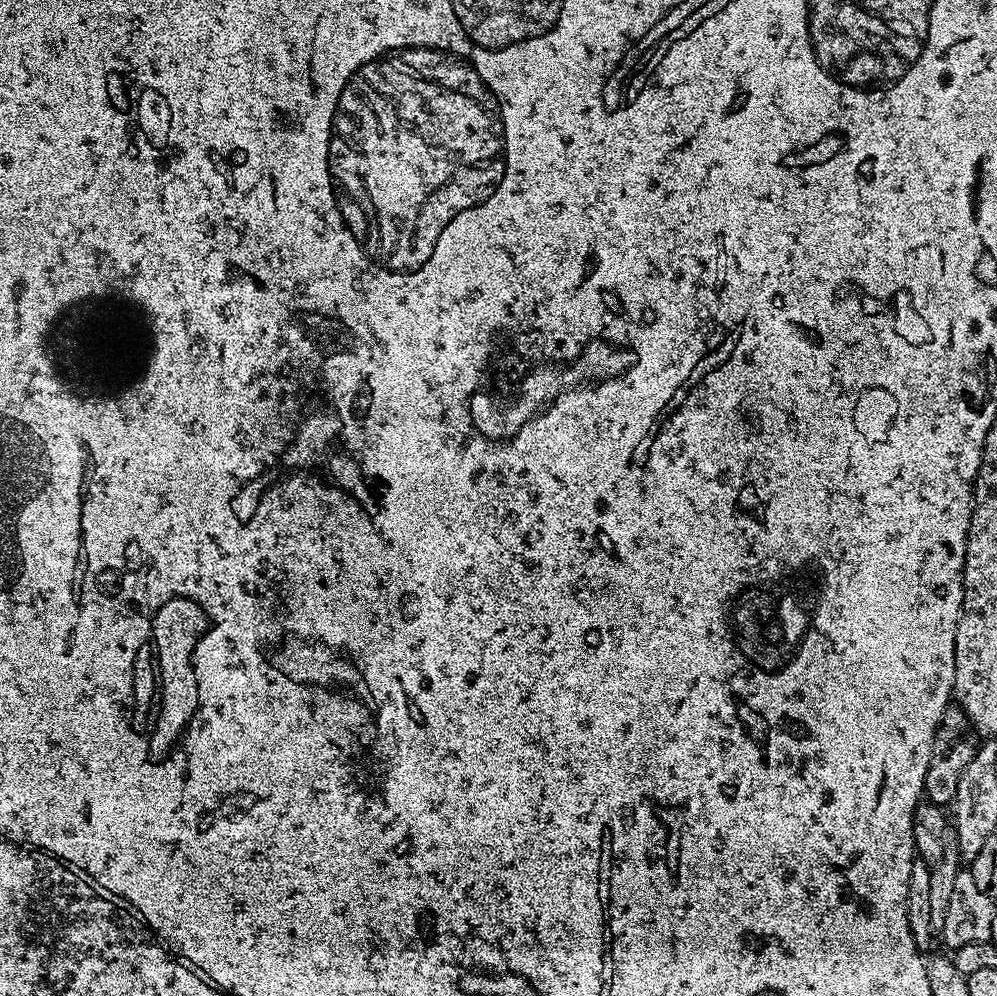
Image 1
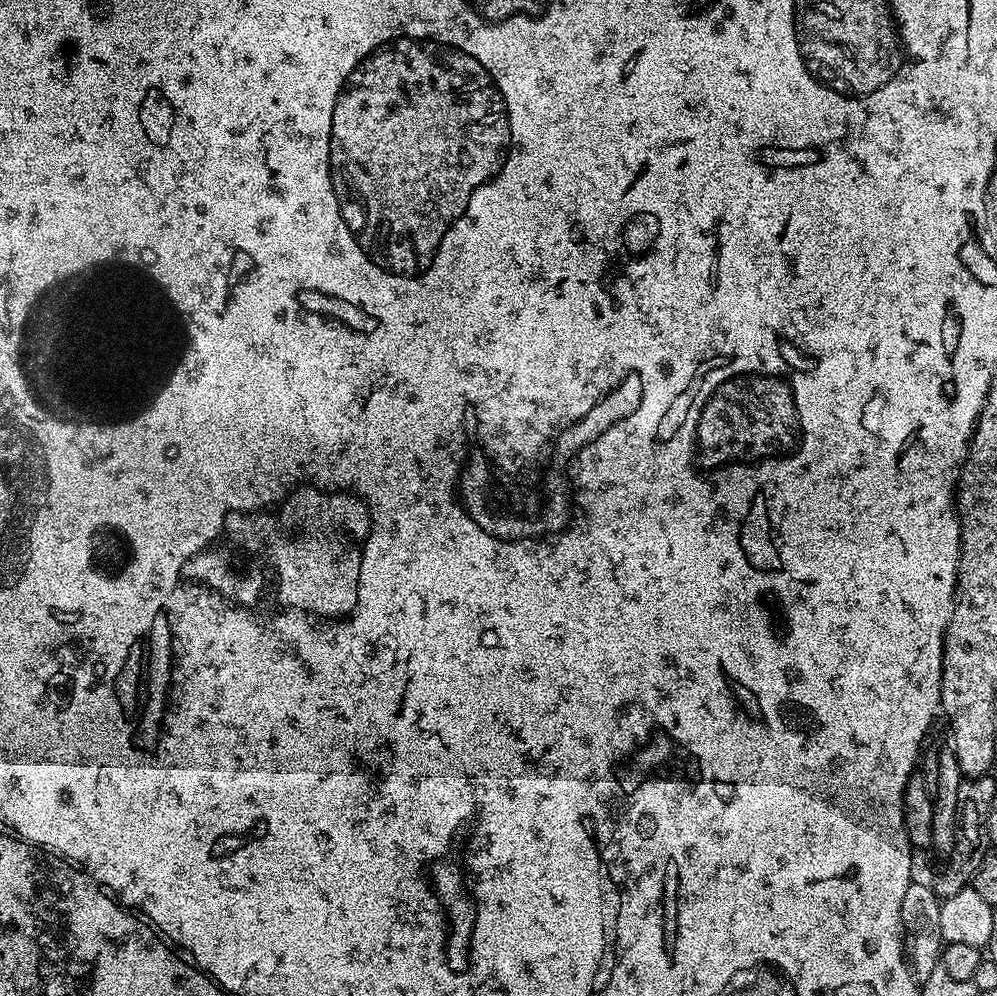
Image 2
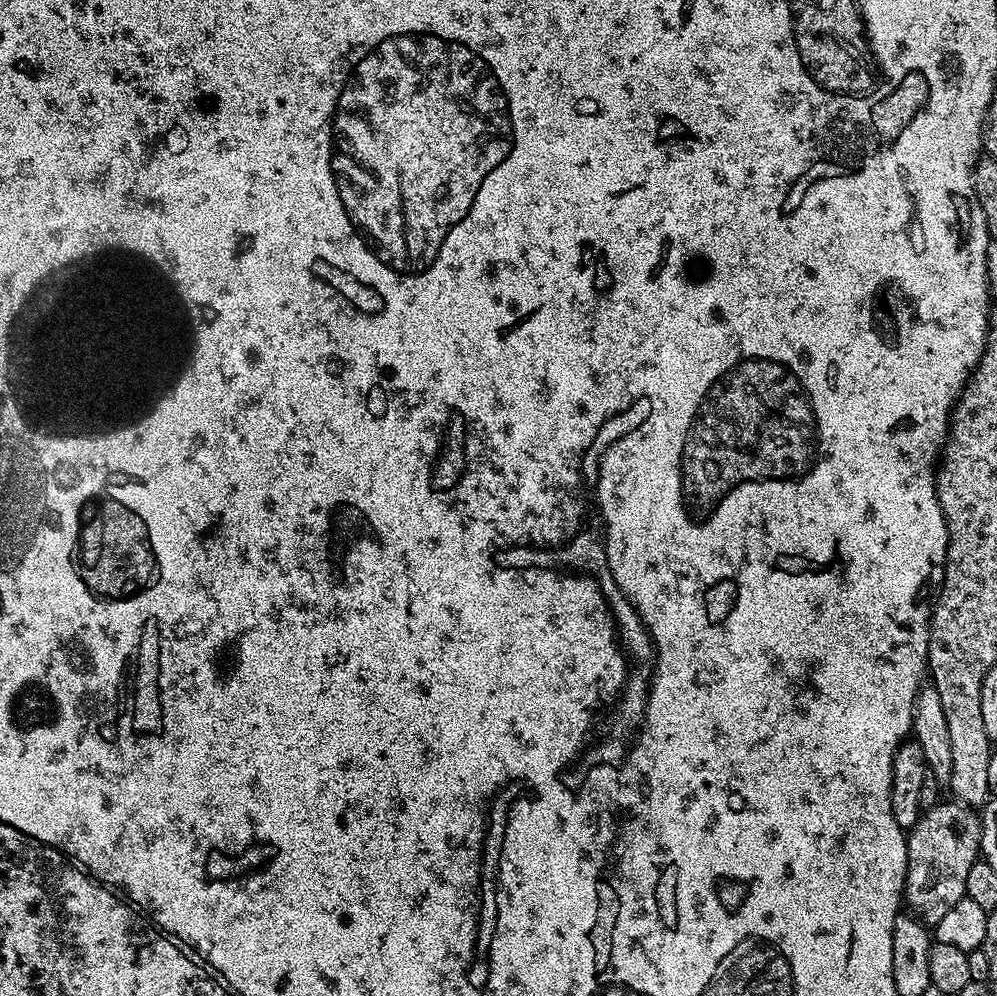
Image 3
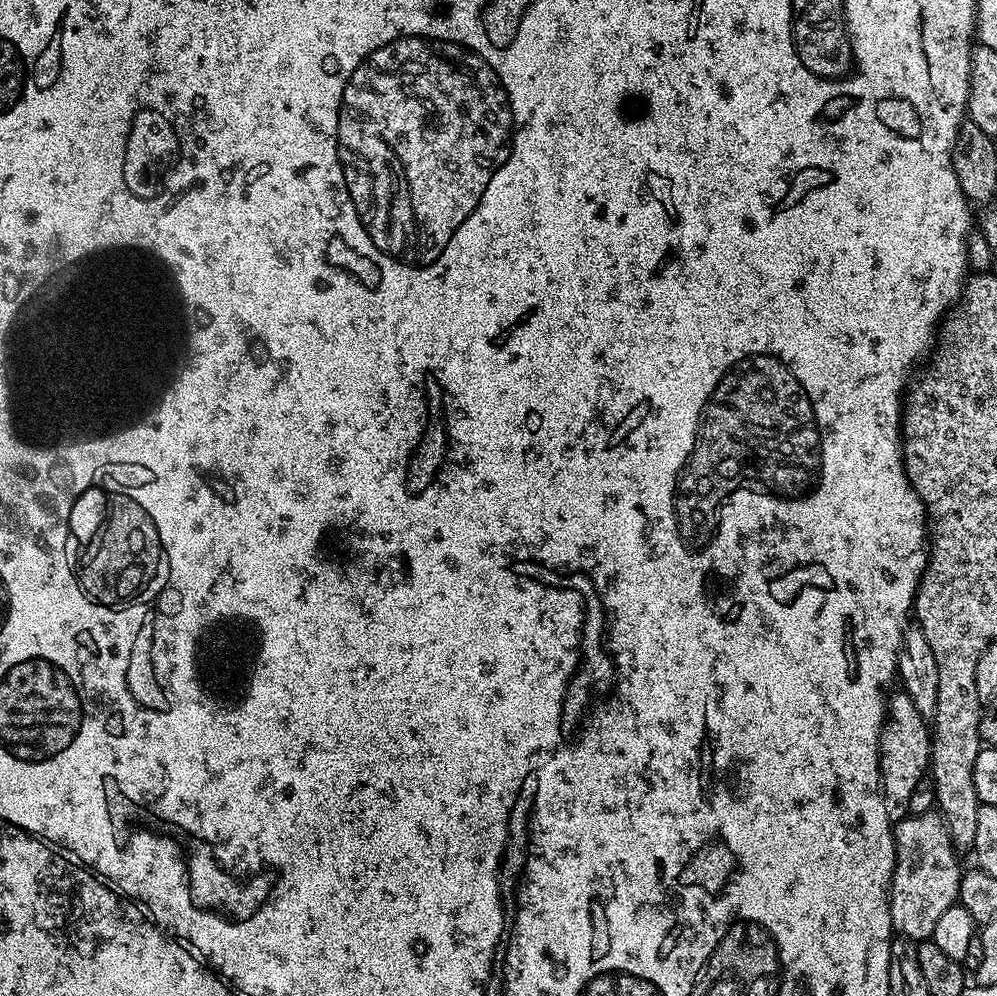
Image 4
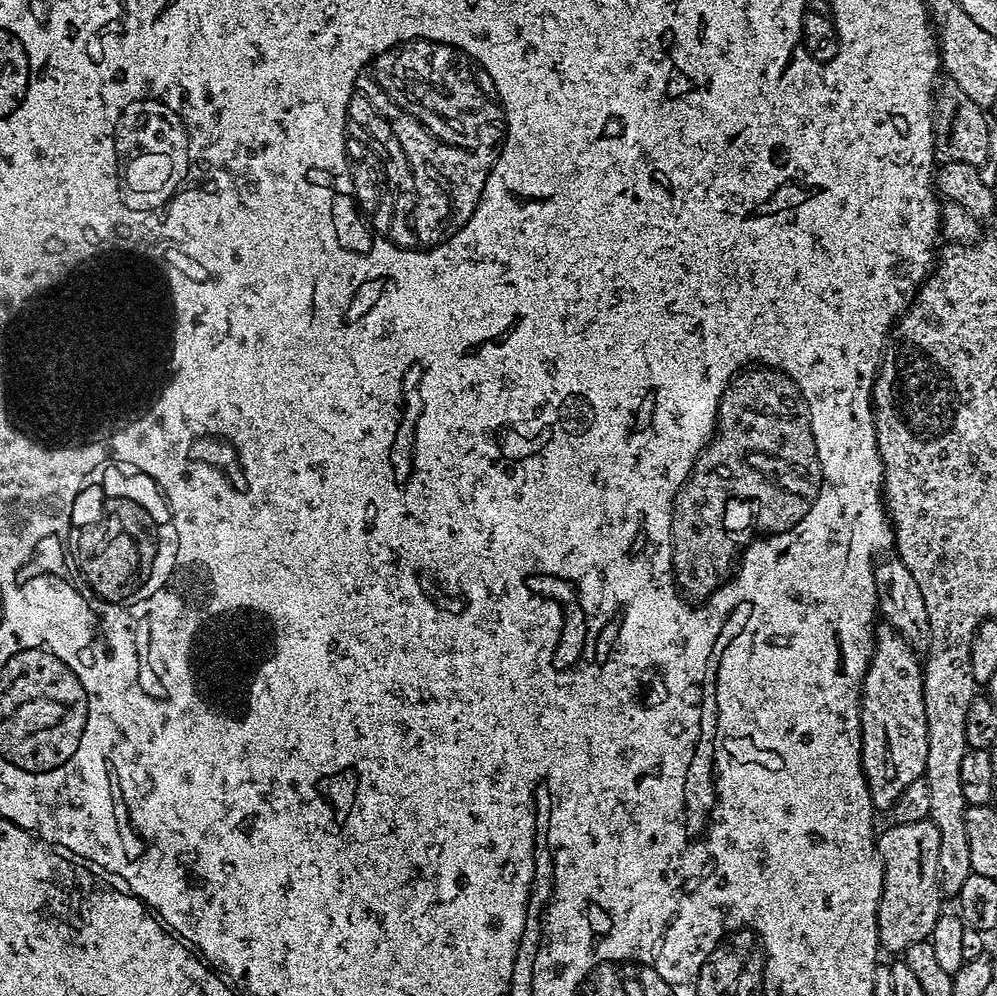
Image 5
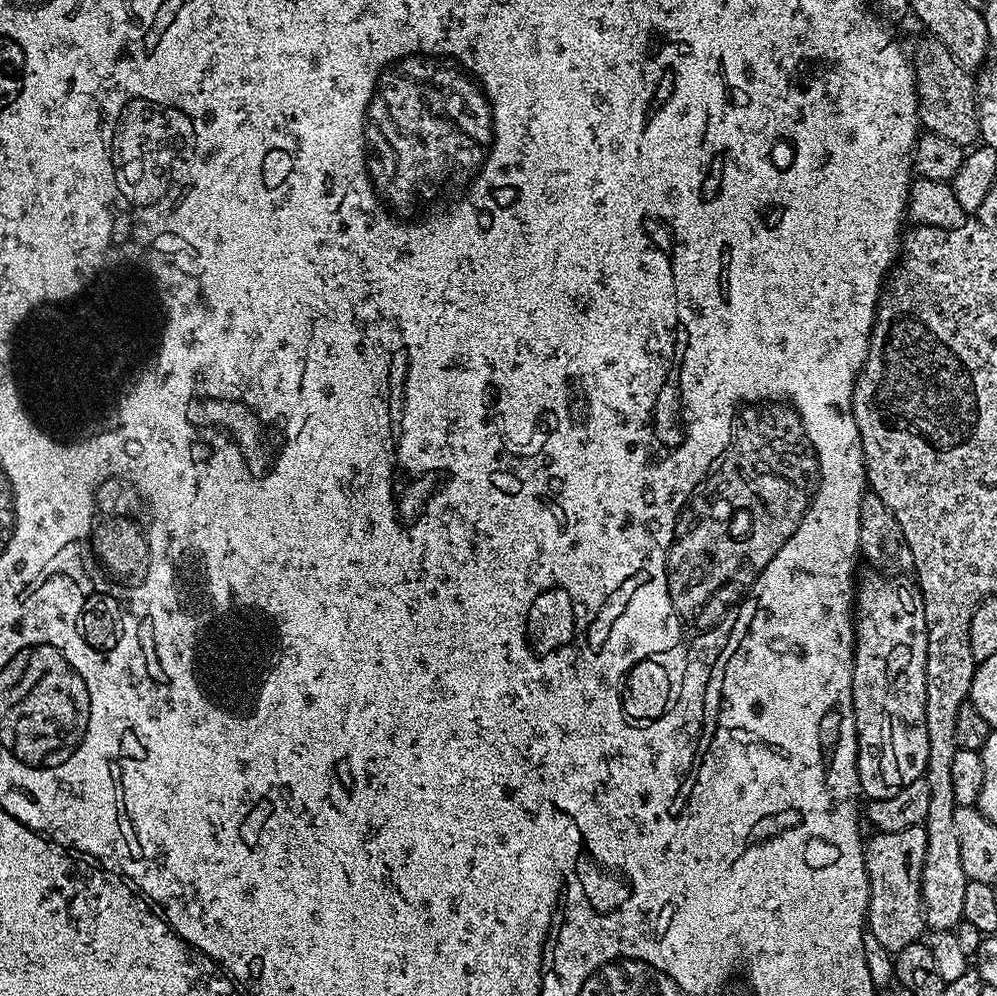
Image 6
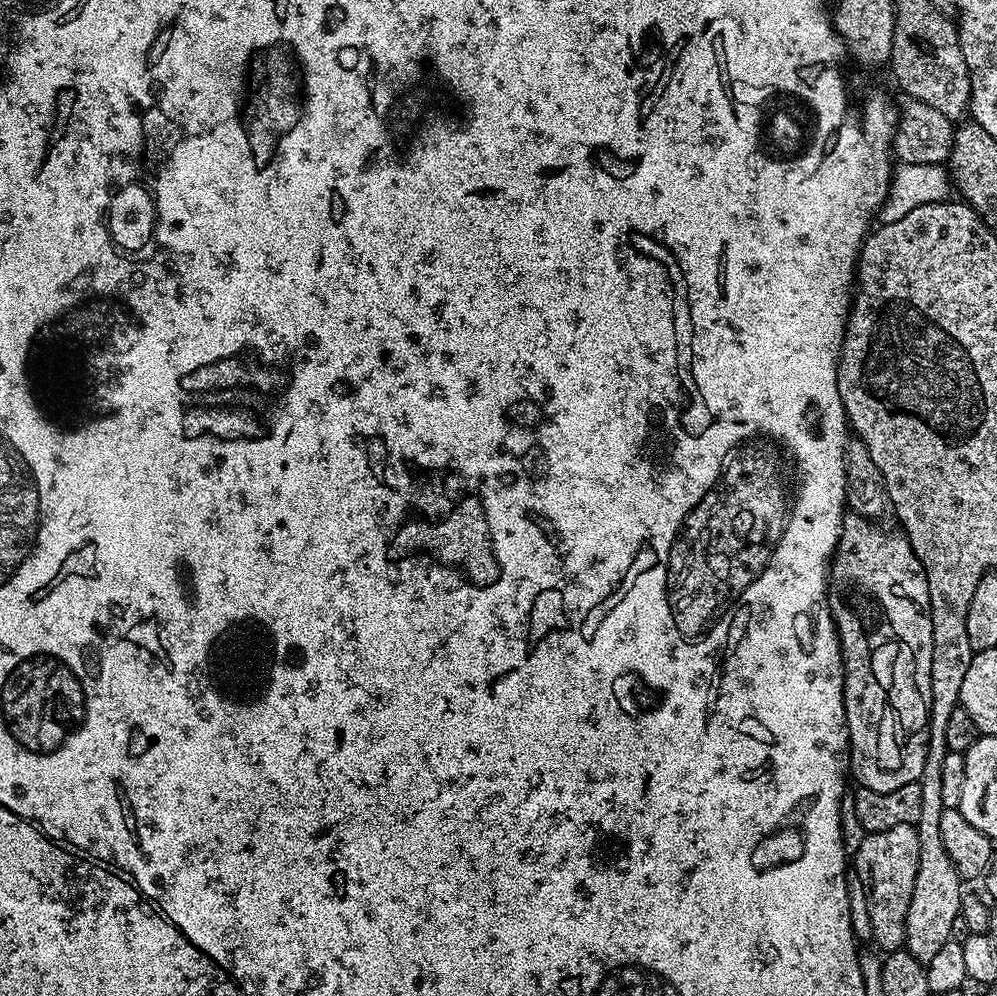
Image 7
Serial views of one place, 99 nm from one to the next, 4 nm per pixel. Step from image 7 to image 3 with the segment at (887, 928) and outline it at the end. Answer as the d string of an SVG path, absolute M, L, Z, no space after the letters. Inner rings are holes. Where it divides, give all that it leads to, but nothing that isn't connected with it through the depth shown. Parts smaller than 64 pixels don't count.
M939 802L928 811L921 811L920 821L907 833L908 837L908 869L904 879L903 903L908 904L921 924L934 926L942 922L942 914L954 906L954 902L965 899L966 877L970 874L970 866L975 864L980 856L980 817L971 807L959 802L945 804Z

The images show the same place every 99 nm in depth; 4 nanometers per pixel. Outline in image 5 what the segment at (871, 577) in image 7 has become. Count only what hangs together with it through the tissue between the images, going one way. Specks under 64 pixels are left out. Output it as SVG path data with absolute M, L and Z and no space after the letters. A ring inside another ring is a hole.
M877 627L874 632L872 659L868 661L864 684L860 687L860 764L864 767L864 777L868 779L873 809L891 809L907 786L915 779L923 777L927 745L928 727L924 709L924 670L921 657L892 628Z

